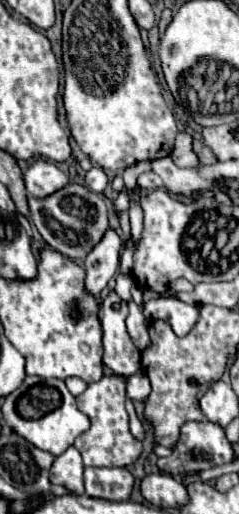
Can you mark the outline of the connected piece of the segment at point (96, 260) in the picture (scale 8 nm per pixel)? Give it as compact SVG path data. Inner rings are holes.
M109 229L103 241L99 241L99 245L95 245L95 249L85 257L85 291L89 291L93 297L99 297L109 279L117 273L121 249L123 243L119 235Z

